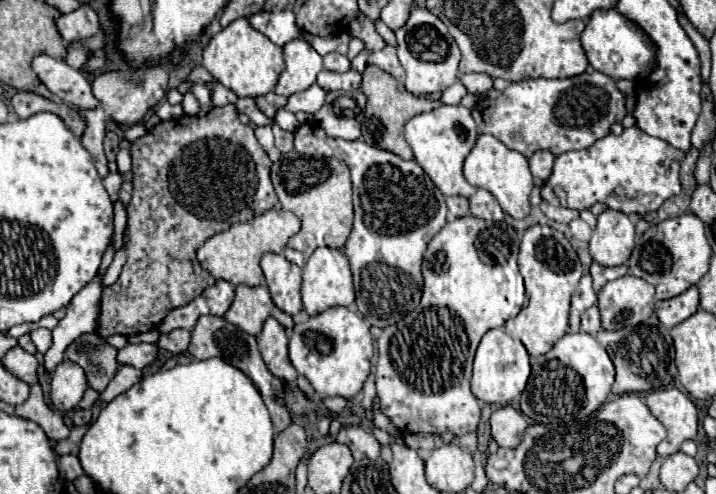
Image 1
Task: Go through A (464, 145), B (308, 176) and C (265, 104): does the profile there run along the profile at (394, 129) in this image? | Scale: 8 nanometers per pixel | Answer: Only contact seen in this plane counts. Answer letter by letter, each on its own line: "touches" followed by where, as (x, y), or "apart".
A: touches (407, 121)
B: apart
C: apart

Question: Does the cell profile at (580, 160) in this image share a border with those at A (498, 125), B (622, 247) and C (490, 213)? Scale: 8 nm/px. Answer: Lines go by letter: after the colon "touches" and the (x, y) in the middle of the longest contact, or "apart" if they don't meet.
A: touches (584, 147)
B: touches (622, 212)
C: apart

